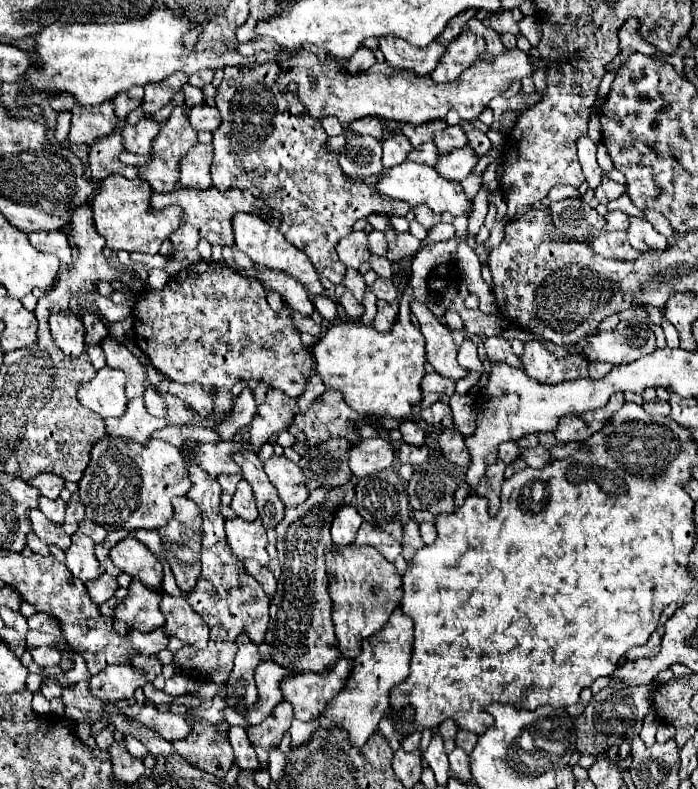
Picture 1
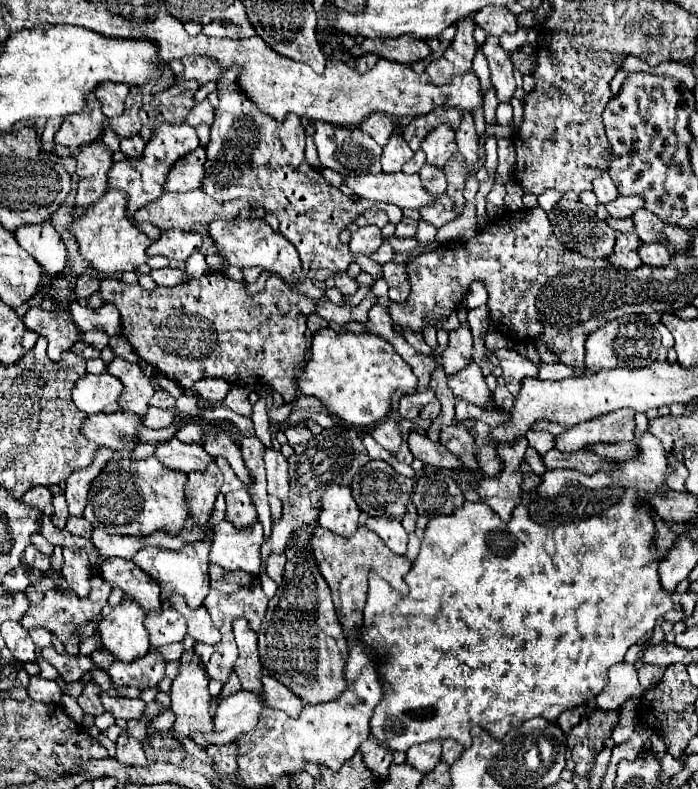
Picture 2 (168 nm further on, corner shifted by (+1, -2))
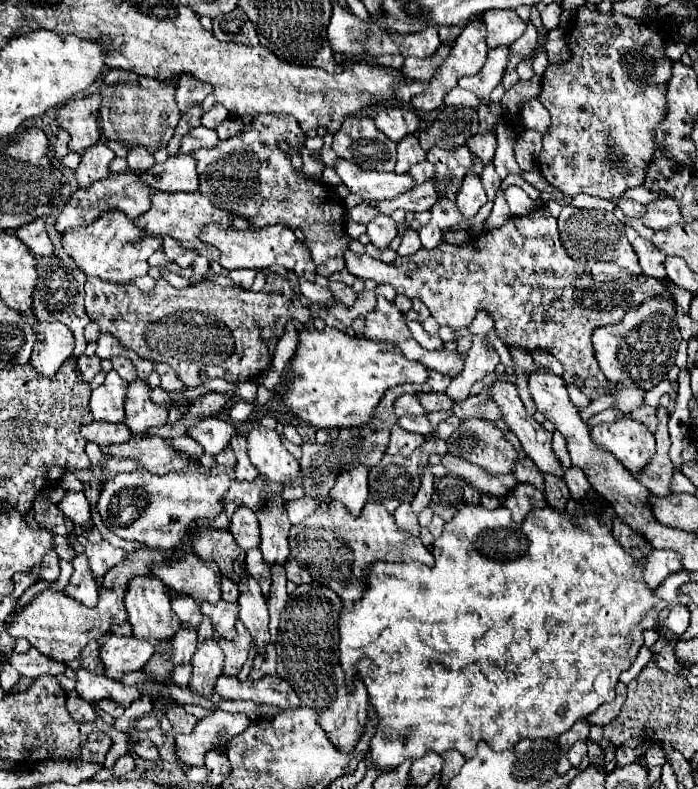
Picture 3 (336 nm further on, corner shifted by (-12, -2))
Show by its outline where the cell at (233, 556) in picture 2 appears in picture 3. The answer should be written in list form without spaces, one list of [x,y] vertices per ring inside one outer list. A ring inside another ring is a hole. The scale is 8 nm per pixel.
[[[193,528],[191,532],[195,534],[193,552],[203,560],[215,560],[221,566],[221,574],[237,582],[239,574],[233,570],[233,558],[237,558],[237,562],[245,566],[245,552],[241,550],[241,546],[237,546],[231,530]]]

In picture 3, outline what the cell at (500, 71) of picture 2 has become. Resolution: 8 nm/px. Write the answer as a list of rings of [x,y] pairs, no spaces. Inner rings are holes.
[[[531,98],[531,100],[527,100],[527,102],[523,104],[521,118],[523,118],[525,128],[537,130],[537,132],[541,132],[541,134],[545,134],[545,130],[549,128],[549,122],[551,122],[549,112],[545,110],[545,106],[543,106],[537,98]]]

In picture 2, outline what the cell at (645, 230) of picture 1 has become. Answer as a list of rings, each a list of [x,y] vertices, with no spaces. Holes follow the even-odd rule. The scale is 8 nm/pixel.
[[[648,244],[648,246],[640,246],[640,258],[644,264],[648,266],[668,266],[672,254],[668,252],[668,248],[660,246],[660,244]]]

